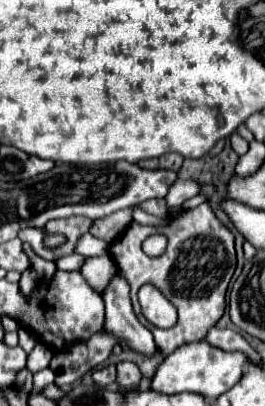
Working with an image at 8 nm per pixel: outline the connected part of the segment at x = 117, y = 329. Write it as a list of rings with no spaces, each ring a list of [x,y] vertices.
[[[114,266],[114,276],[110,278],[108,286],[102,290],[102,300],[106,306],[106,330],[112,332],[116,338],[126,342],[132,350],[142,354],[154,354],[156,342],[150,330],[146,330],[130,304],[130,290],[124,278],[118,278],[118,268]]]

